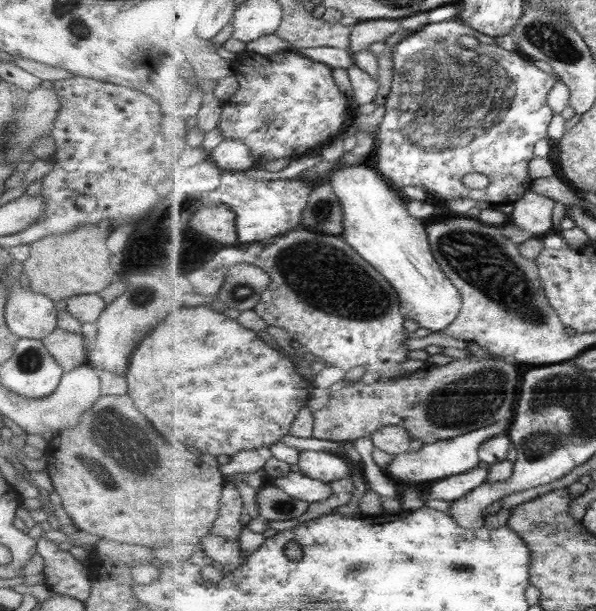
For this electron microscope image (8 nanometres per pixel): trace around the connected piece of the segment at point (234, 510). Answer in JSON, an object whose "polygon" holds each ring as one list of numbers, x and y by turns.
{"polygon":[[228,482,221,500,221,514,216,519,211,533,238,541,244,527,240,524,240,514,244,512,242,508,244,508,244,500,238,493,238,488]]}

